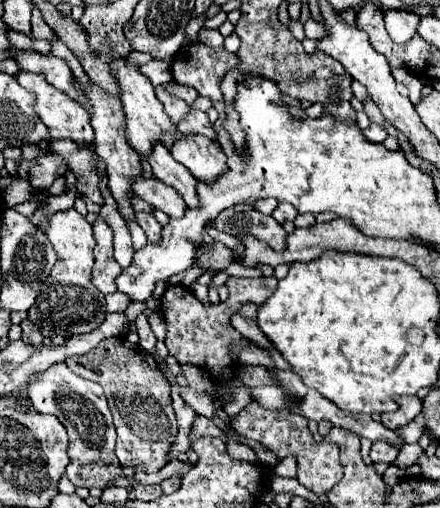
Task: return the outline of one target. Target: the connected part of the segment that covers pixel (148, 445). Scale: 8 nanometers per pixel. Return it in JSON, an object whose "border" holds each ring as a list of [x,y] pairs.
{"border":[[[105,339],[101,341],[95,351],[89,351],[85,355],[75,355],[65,359],[67,367],[75,371],[83,379],[97,381],[105,397],[109,401],[109,407],[113,411],[113,421],[117,427],[117,459],[123,467],[131,467],[137,473],[157,473],[167,465],[167,455],[171,453],[171,445],[177,439],[177,419],[171,405],[171,385],[159,371],[155,359],[151,353],[147,353],[139,345],[129,345],[125,339]]]}

